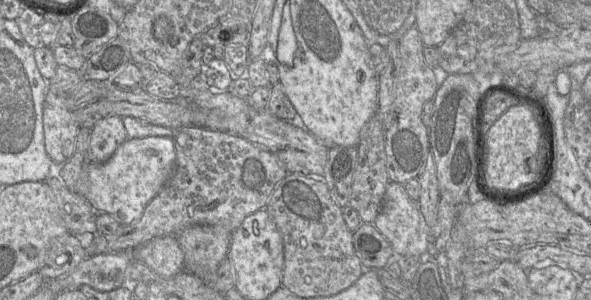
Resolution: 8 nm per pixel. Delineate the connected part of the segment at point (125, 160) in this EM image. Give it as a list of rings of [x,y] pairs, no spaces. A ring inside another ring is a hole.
[[[171,137],[128,138],[103,164],[90,164],[88,202],[97,213],[108,213],[122,225],[137,221],[148,203],[170,179],[176,161],[175,143]]]

